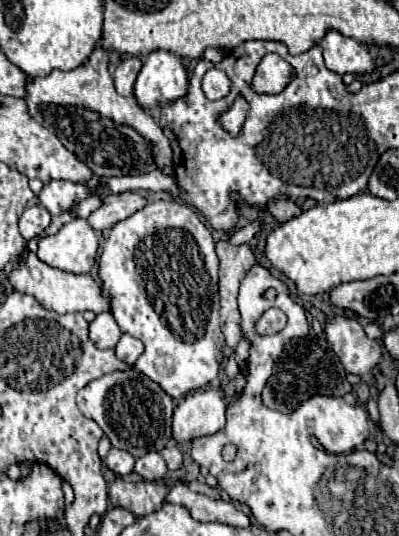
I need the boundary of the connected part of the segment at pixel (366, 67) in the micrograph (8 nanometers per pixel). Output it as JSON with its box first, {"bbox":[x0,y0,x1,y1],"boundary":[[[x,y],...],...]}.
{"bbox":[321,31,375,75],"boundary":[[[329,31],[323,37],[321,47],[325,57],[325,67],[329,71],[335,71],[339,75],[345,75],[345,73],[363,75],[363,73],[373,73],[375,69],[369,51],[355,39],[343,37],[337,31]]]}

